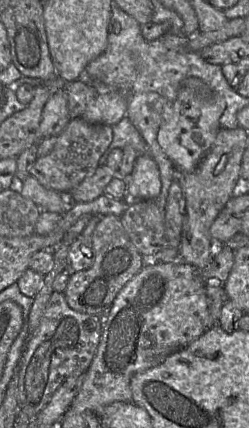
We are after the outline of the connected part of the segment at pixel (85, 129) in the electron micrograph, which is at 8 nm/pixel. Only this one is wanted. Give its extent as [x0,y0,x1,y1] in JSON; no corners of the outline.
[29,117,112,193]

